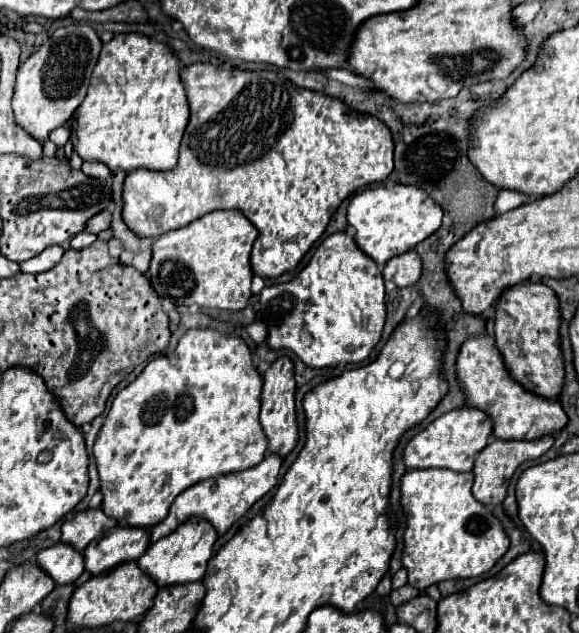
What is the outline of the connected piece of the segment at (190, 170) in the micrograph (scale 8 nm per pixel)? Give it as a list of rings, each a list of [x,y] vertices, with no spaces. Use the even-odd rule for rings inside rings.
[[[195,63],[189,67],[183,67],[181,71],[181,79],[187,91],[187,99],[189,99],[189,107],[191,107],[191,119],[189,125],[185,129],[183,141],[181,141],[181,149],[179,149],[179,163],[169,169],[169,171],[151,171],[151,169],[135,169],[127,175],[125,179],[125,187],[123,187],[123,221],[127,223],[127,227],[131,231],[135,231],[139,237],[151,237],[157,239],[159,235],[185,227],[191,221],[203,217],[205,213],[213,211],[213,209],[239,209],[245,213],[245,217],[257,227],[259,237],[253,243],[253,251],[251,251],[251,267],[253,273],[263,277],[263,279],[275,279],[287,271],[293,271],[299,261],[303,259],[303,255],[311,249],[311,245],[323,235],[325,227],[329,225],[331,215],[337,211],[337,207],[357,189],[371,185],[371,183],[379,183],[383,179],[387,179],[393,171],[393,139],[391,139],[391,131],[389,127],[377,119],[375,115],[365,115],[365,113],[355,113],[351,111],[343,101],[323,95],[323,93],[315,93],[303,87],[293,85],[281,71],[241,71],[237,67],[215,67],[211,63]]]

